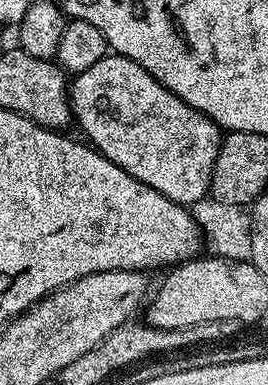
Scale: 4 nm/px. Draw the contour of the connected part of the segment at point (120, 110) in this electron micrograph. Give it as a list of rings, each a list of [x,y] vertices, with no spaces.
[[[115,53],[104,55],[102,61],[90,65],[90,69],[71,80],[70,102],[75,126],[80,126],[79,134],[111,163],[118,165],[118,169],[130,173],[130,177],[142,181],[142,185],[158,189],[162,197],[181,205],[193,205],[208,195],[212,166],[218,157],[222,138],[221,128],[210,117],[170,93],[170,89],[150,77],[142,65]]]

